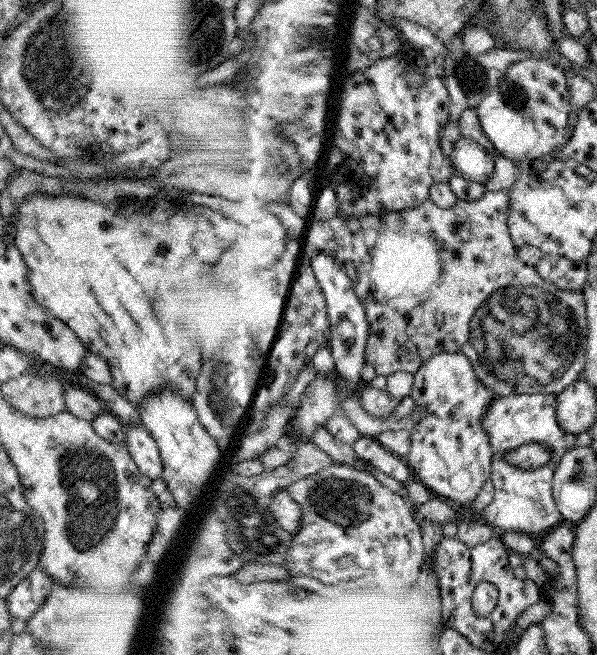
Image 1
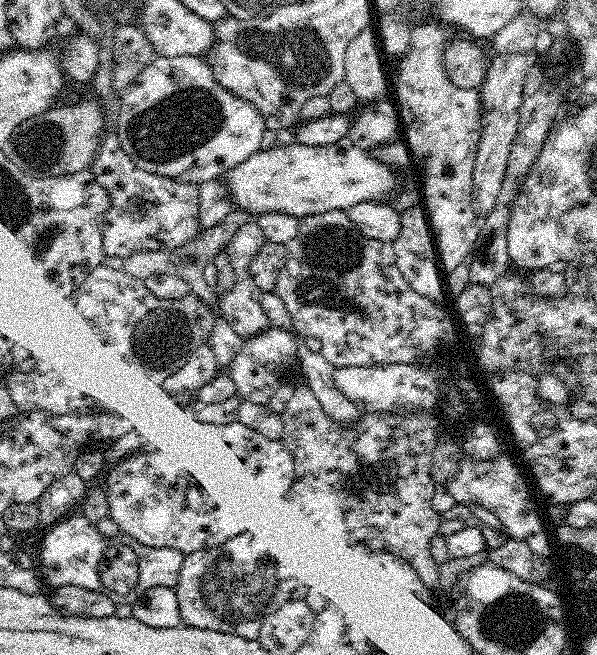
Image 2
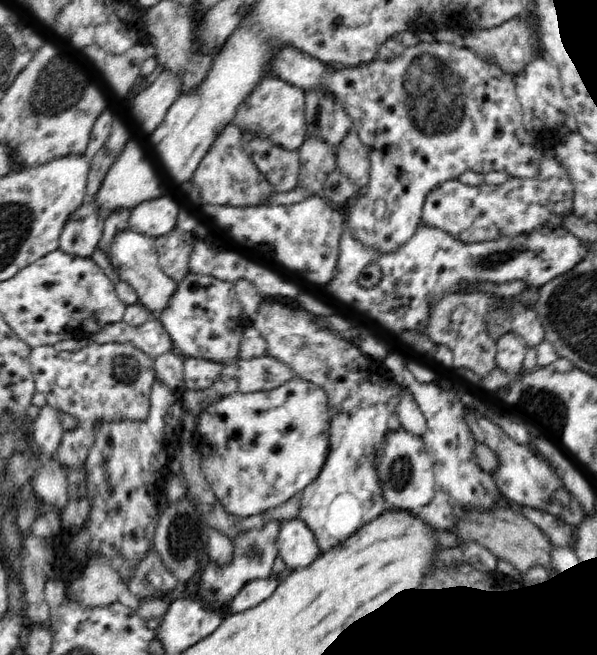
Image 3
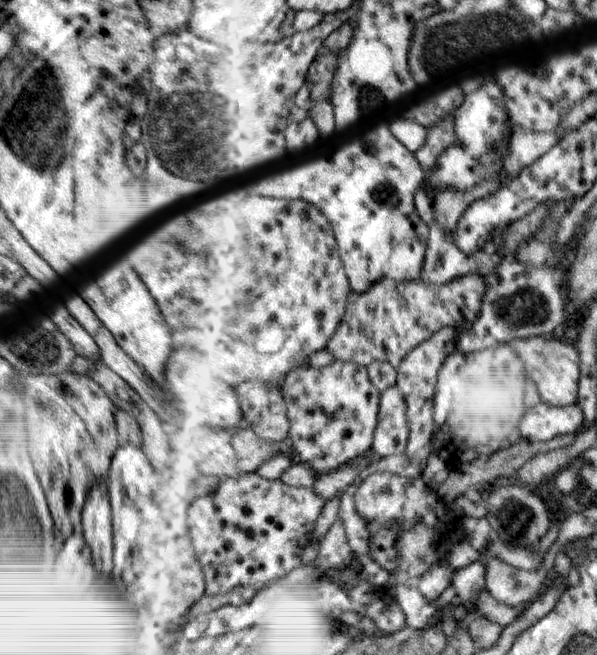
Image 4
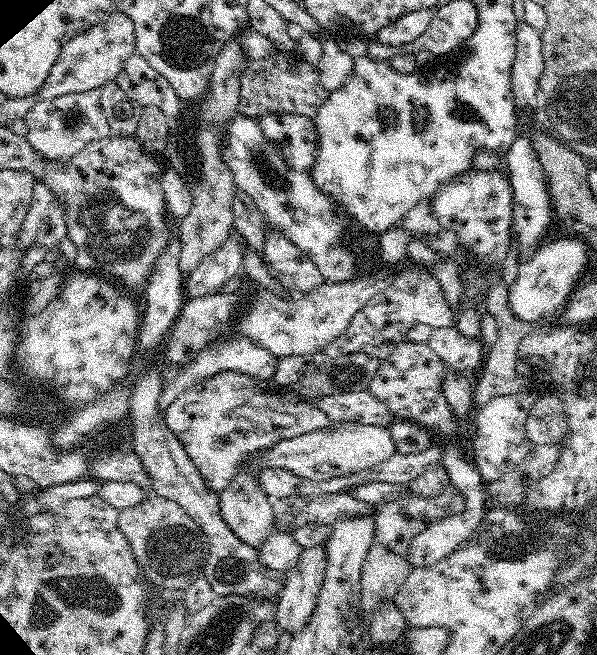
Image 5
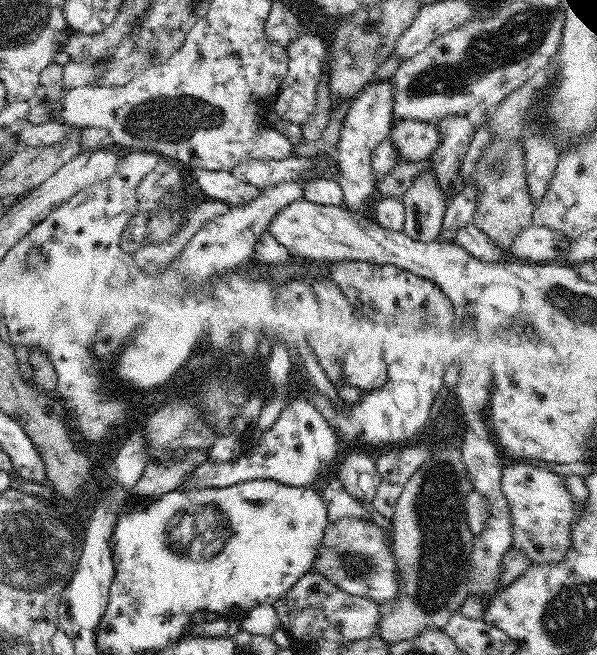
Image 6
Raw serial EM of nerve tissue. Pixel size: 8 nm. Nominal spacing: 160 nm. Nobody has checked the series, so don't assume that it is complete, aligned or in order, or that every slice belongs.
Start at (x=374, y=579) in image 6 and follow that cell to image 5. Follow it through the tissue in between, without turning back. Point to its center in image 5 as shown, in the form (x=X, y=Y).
(x=295, y=136)

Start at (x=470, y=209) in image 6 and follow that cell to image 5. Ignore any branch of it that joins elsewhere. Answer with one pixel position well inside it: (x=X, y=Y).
(x=227, y=418)

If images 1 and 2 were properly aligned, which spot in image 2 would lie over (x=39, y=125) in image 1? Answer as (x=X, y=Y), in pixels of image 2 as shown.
(x=596, y=139)

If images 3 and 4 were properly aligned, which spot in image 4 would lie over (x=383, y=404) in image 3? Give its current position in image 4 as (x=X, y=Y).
(x=478, y=289)

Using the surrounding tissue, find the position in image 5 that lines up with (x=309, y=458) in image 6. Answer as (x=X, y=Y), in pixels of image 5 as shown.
(x=334, y=251)

